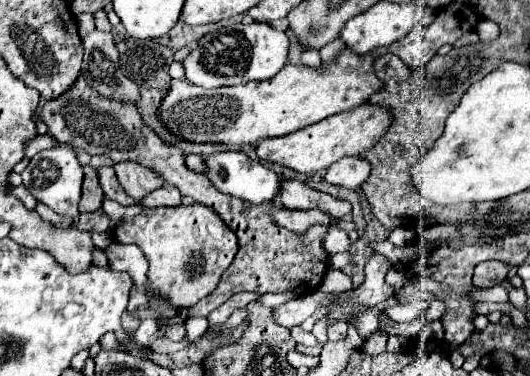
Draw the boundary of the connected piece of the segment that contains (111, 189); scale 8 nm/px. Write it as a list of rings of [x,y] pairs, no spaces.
[[[99,167],[97,173],[99,173],[101,189],[103,189],[103,193],[105,193],[107,199],[113,199],[113,201],[117,201],[121,205],[135,205],[135,201],[131,201],[131,197],[127,197],[127,193],[123,191],[123,187],[119,185],[113,167]]]

